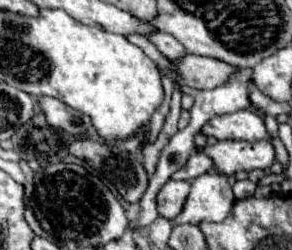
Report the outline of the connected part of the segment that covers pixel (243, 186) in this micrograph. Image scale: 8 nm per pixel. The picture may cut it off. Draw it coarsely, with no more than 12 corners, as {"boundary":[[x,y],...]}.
{"boundary":[[248,179],[236,181],[232,189],[236,199],[254,195],[256,185]]}

